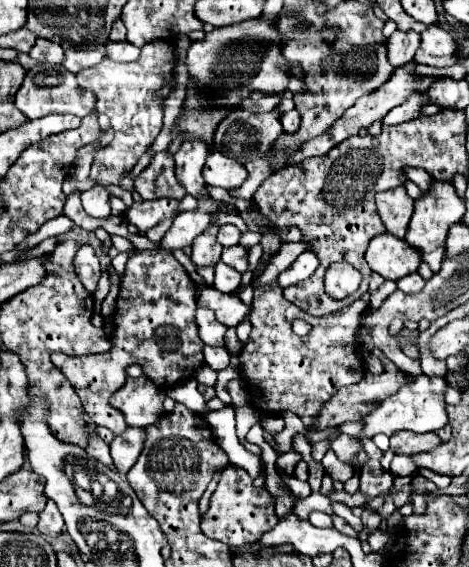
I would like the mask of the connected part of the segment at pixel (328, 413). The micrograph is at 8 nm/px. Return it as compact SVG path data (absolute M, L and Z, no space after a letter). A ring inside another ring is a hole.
M374 348L372 354L376 355L383 366L385 372L381 376L365 376L361 382L357 382L355 386L345 386L343 390L339 390L335 394L335 398L331 398L323 410L319 412L319 422L317 422L317 430L323 428L333 428L333 426L341 426L343 422L351 422L351 420L361 420L363 414L367 414L367 406L375 406L375 402L379 402L379 398L387 398L387 394L395 394L395 390L399 390L399 386L403 386L403 382L411 382L411 378L415 378L409 372L403 372L401 368L397 368L385 354L378 348Z

